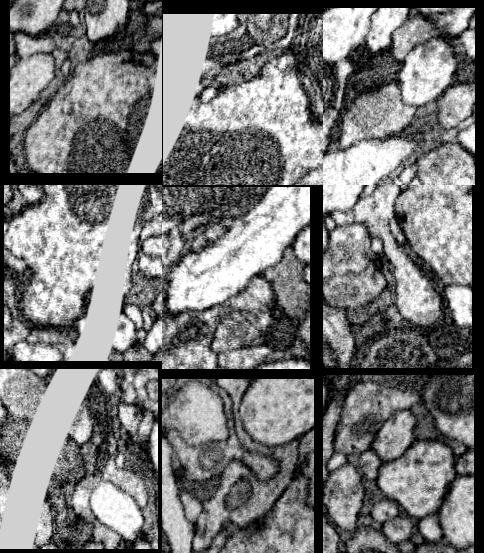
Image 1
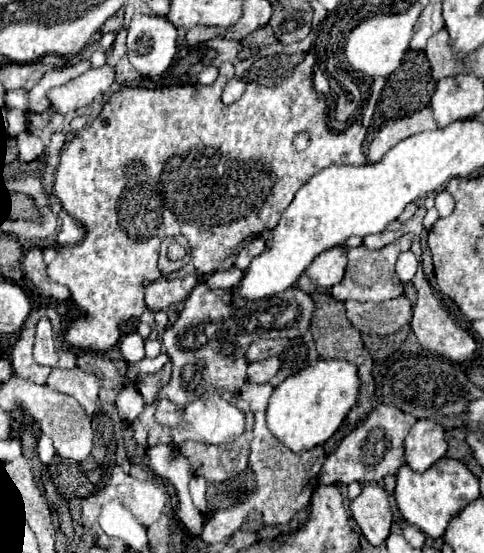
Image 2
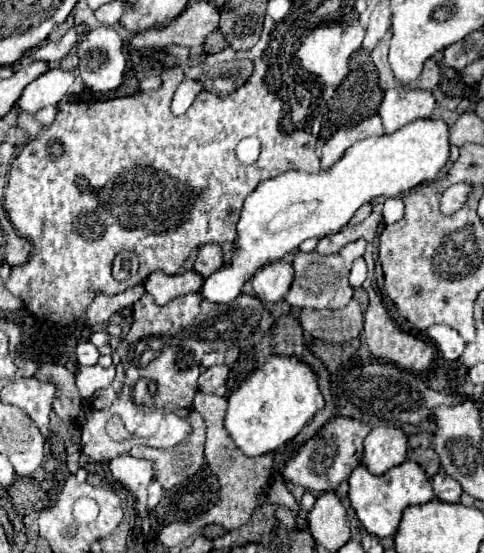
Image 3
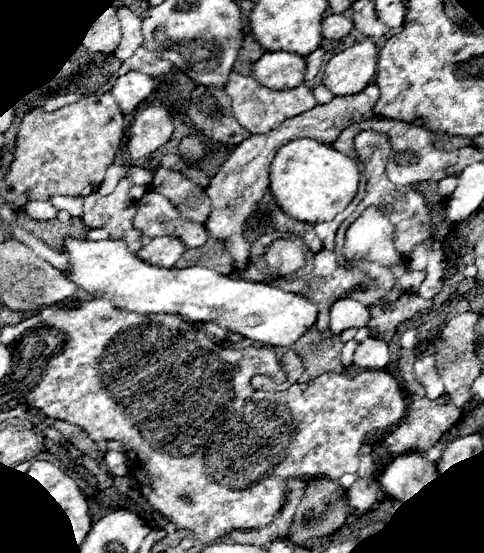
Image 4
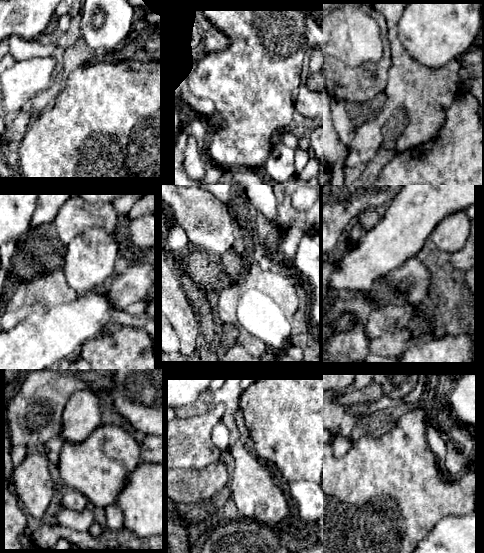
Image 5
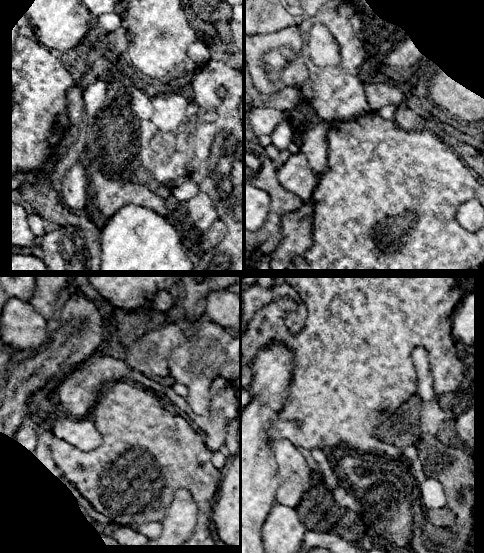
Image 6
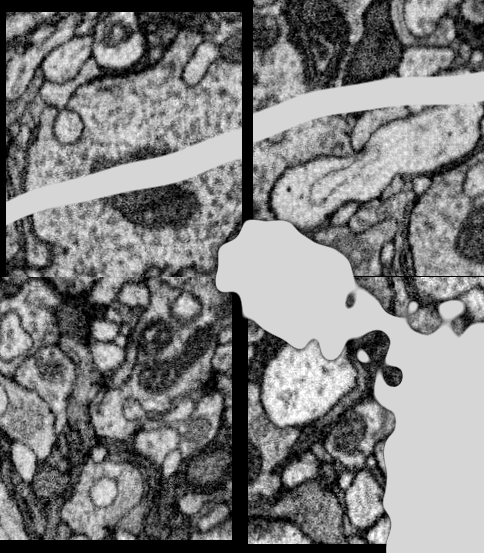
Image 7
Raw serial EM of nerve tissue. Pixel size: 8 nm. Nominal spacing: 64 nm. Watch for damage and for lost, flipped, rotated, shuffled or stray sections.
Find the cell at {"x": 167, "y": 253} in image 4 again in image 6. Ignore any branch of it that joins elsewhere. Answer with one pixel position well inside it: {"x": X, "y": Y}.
{"x": 224, "y": 307}

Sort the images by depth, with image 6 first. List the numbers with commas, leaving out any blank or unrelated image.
6, 7, 3, 2, 5, 1, 4

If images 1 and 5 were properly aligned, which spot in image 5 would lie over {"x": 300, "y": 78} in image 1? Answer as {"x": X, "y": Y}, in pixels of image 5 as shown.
{"x": 430, "y": 431}

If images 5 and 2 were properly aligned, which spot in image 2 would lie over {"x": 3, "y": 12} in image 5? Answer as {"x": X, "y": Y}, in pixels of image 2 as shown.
{"x": 46, "y": 29}

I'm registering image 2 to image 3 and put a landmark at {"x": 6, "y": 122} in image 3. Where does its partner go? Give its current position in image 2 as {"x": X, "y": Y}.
{"x": 57, "y": 112}

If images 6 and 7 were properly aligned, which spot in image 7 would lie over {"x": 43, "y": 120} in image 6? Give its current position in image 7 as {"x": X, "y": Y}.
{"x": 258, "y": 537}

